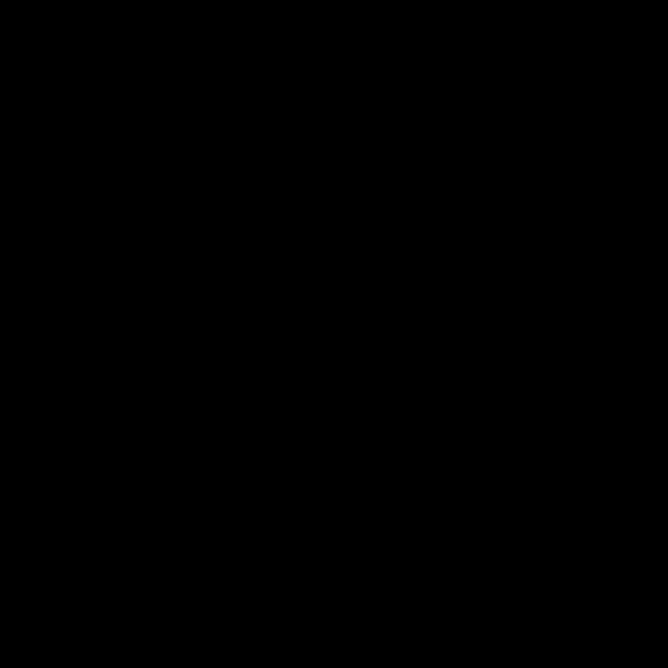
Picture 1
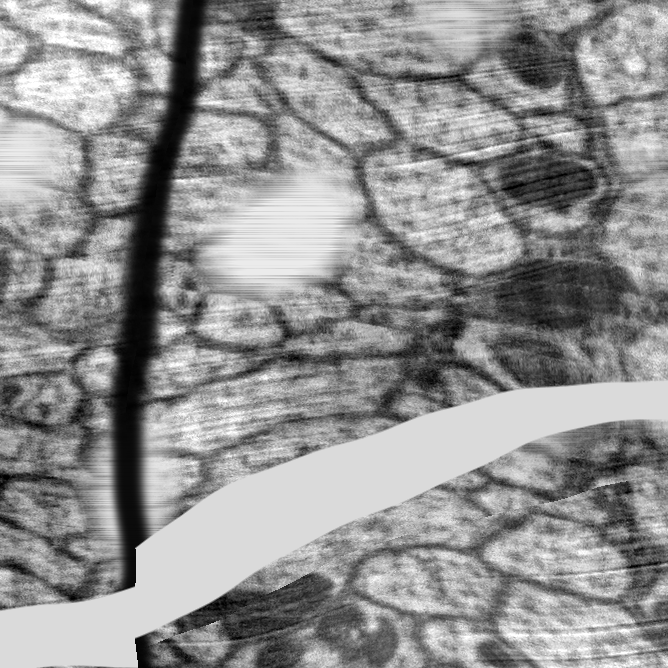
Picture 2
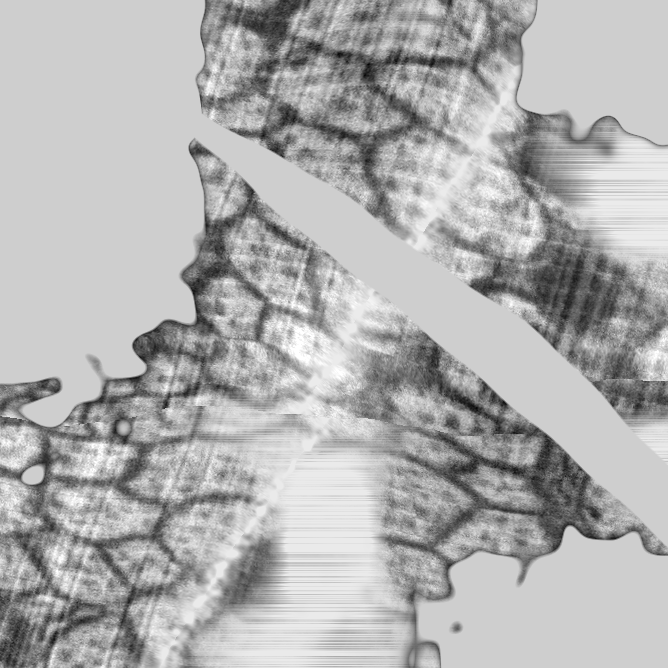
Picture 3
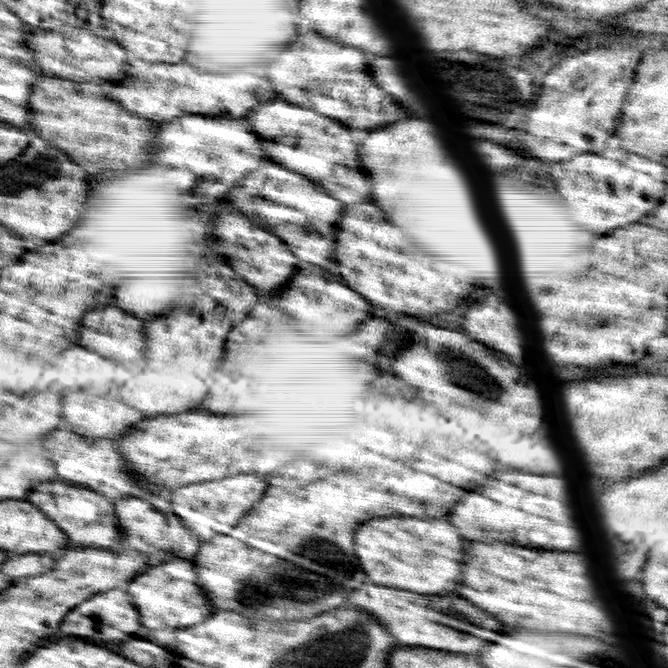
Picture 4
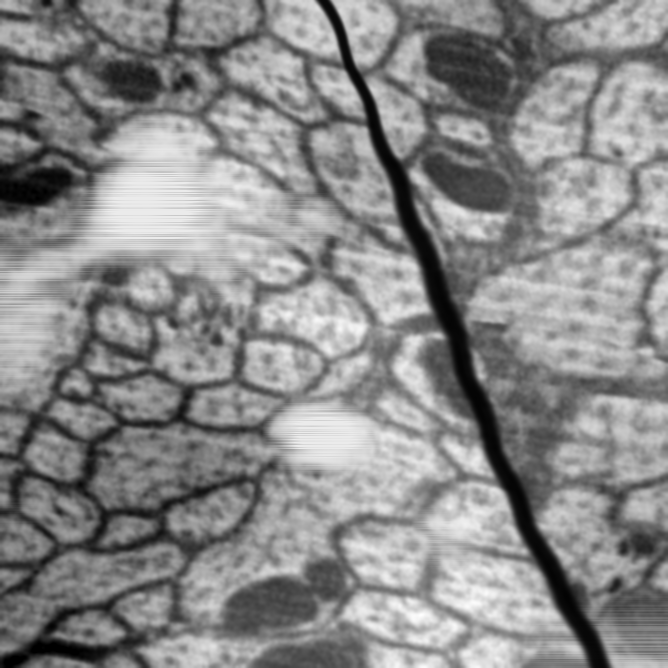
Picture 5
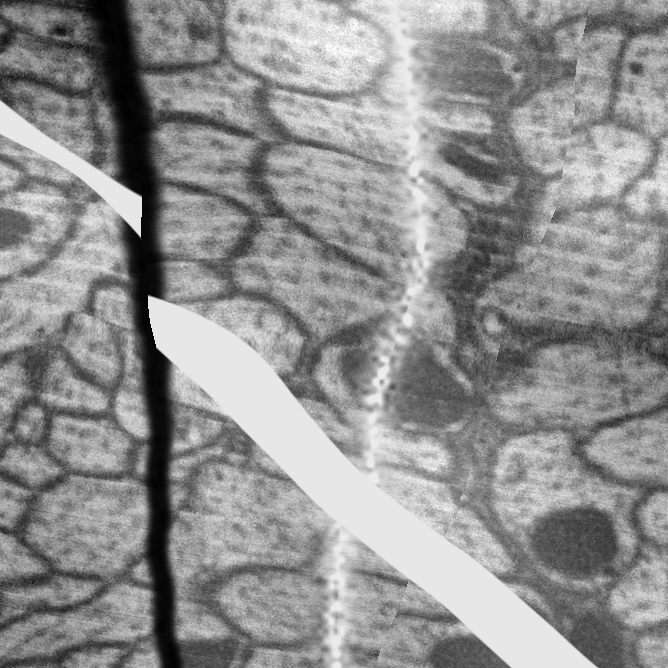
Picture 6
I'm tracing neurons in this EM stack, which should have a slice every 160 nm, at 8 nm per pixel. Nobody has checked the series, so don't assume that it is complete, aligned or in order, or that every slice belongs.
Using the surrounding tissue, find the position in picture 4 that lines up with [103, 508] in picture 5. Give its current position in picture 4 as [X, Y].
[99, 501]

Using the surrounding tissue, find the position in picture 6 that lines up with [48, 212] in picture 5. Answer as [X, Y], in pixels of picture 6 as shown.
[53, 242]

